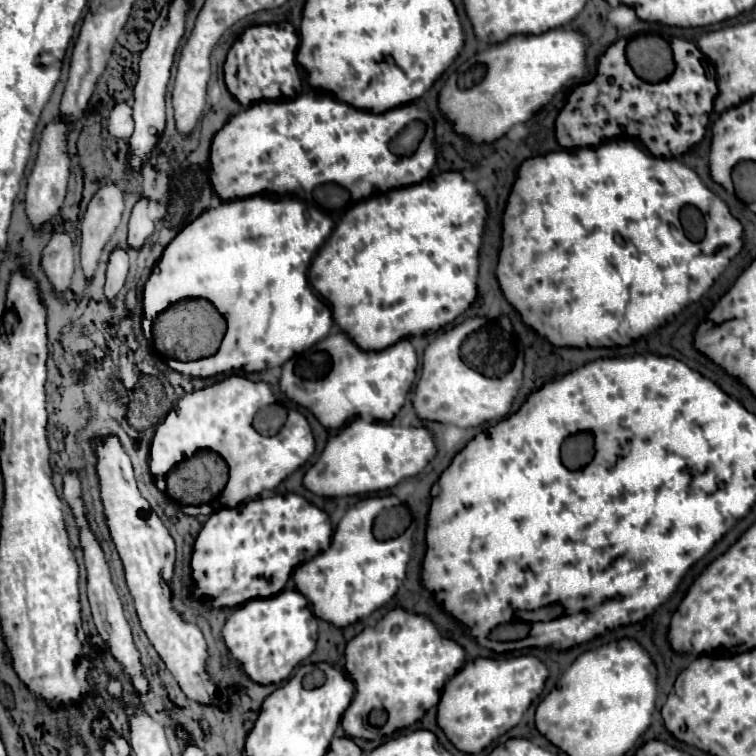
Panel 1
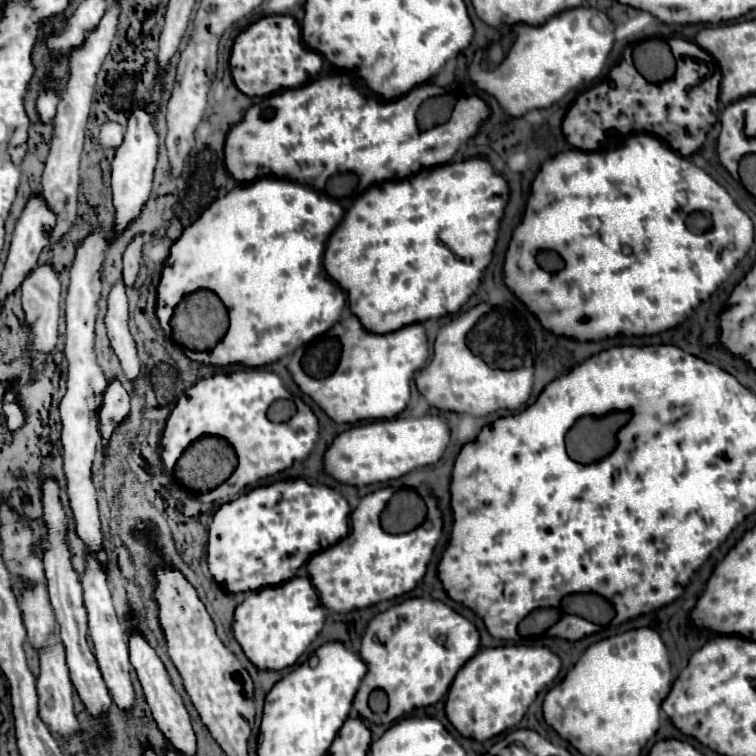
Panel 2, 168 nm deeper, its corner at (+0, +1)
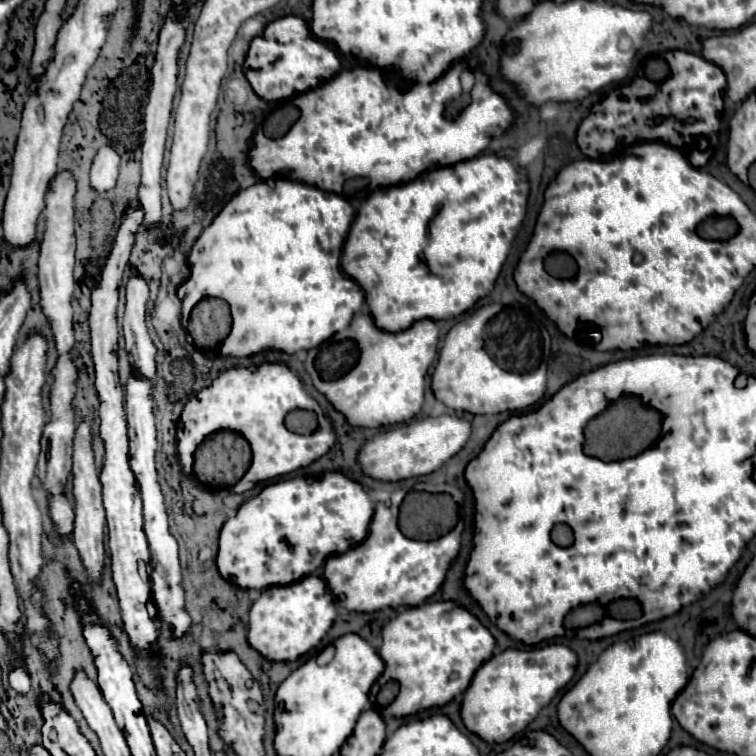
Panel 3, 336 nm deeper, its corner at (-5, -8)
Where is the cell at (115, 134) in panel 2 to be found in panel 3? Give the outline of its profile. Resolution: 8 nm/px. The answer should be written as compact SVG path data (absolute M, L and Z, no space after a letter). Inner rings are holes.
M102 146L90 168L90 186L96 192L106 192L116 186L120 156L112 146Z

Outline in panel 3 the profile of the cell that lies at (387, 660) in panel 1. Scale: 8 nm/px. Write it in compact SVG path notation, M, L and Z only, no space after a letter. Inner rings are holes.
M430 600L400 612L382 628L382 640L378 652L386 668L372 686L372 700L386 682L396 680L400 692L388 709L393 717L398 718L444 706L456 698L468 688L474 672L494 654L496 648L490 630L470 610L452 600Z

